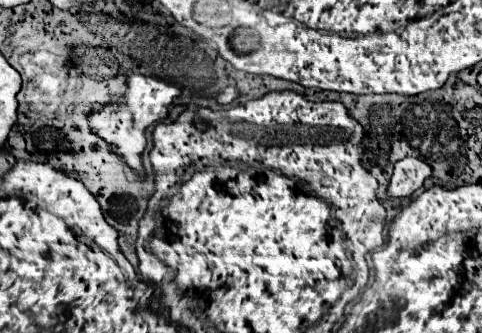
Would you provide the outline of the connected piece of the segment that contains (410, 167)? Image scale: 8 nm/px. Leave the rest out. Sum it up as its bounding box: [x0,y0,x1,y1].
[388,157,432,197]

